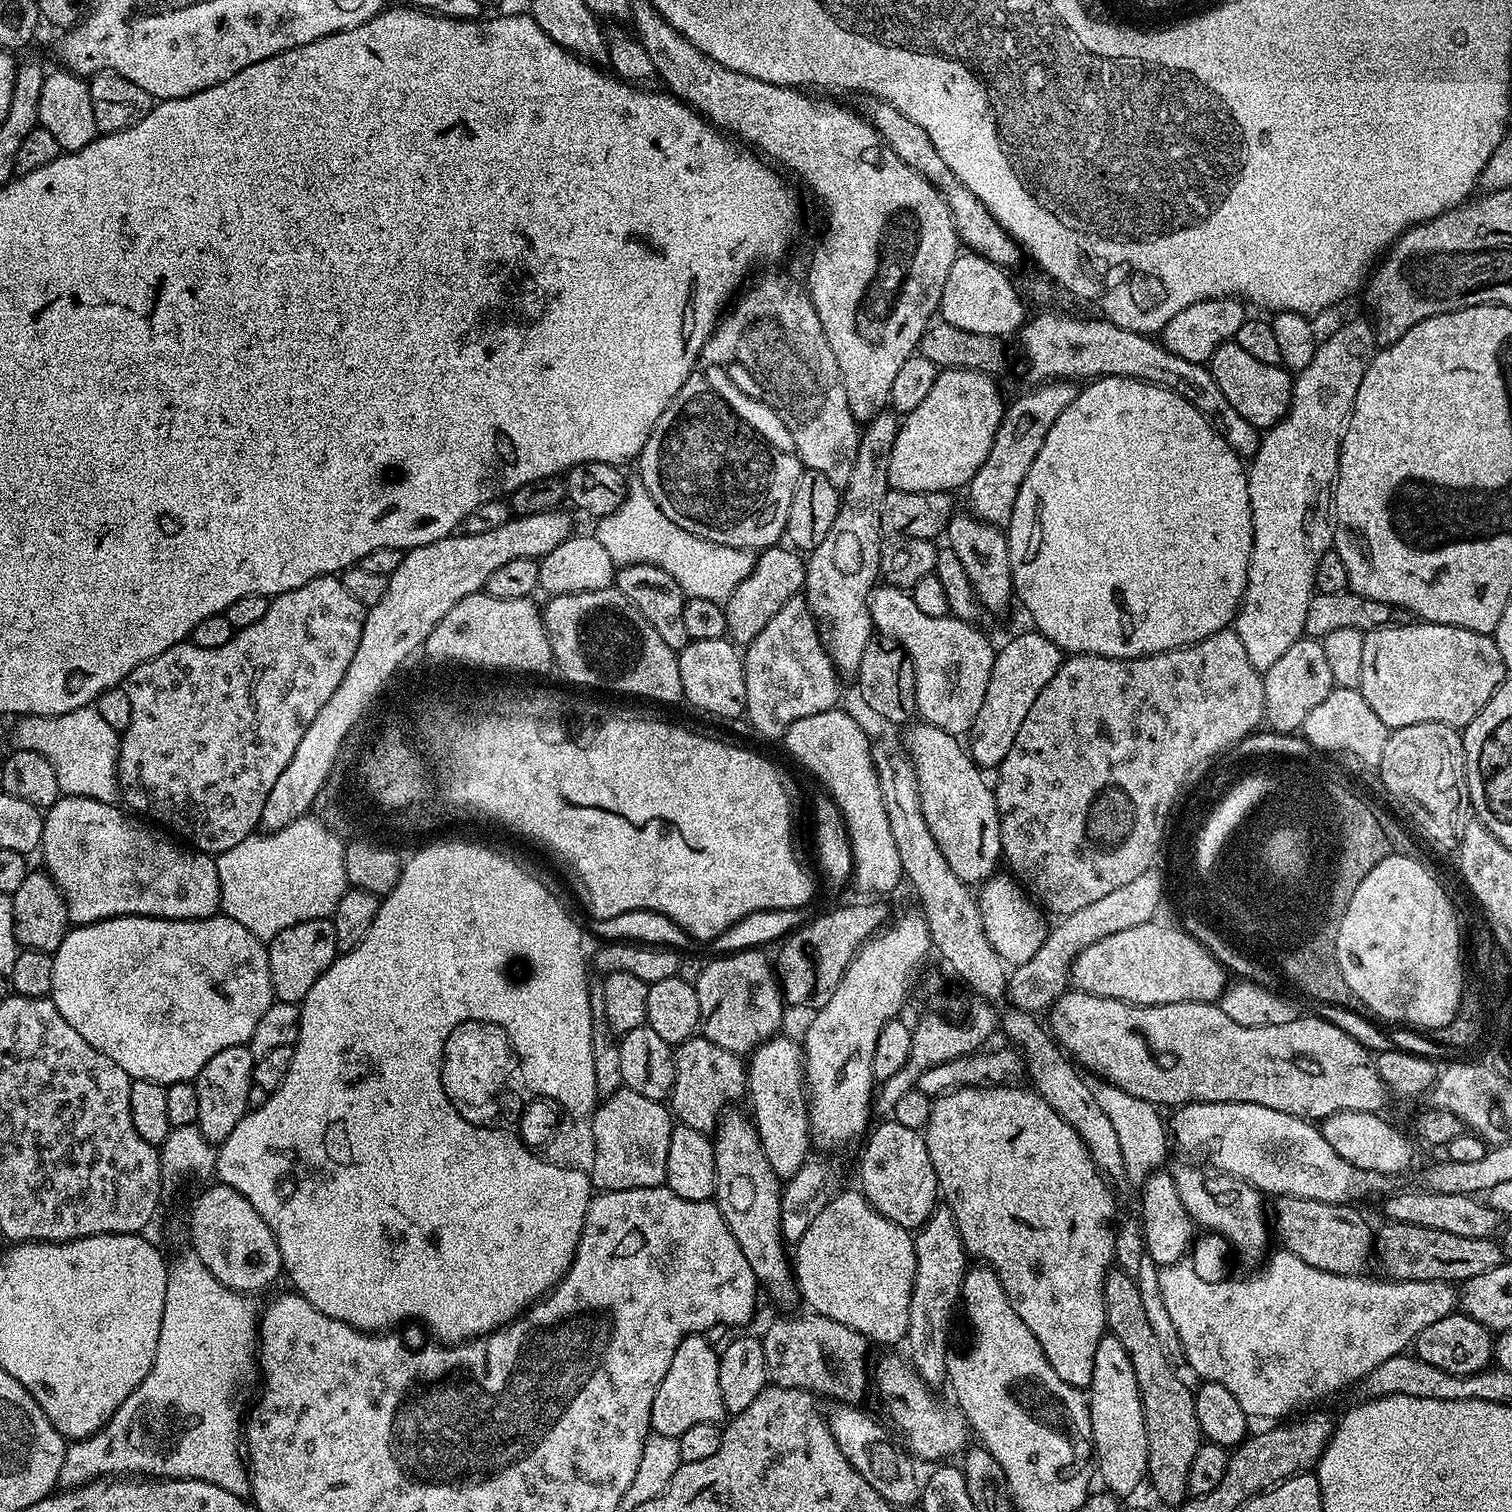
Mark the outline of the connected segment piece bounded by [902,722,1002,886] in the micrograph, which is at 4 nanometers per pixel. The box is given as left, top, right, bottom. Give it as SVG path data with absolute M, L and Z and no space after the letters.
M912 722L907 725L902 747L908 754L916 771L918 794L922 814L926 818L926 826L930 826L930 834L938 842L938 850L942 850L942 858L950 862L950 870L958 874L963 884L969 886L979 885L997 871L996 863L1002 860L1000 850L1000 819L996 809L996 793L993 785L984 781L985 773L977 768L972 757L968 755L965 745L960 744L955 735L938 726L927 722Z

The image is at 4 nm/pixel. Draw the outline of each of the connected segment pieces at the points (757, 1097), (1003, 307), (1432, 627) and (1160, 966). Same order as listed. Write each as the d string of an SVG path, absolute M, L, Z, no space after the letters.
M777 1034L761 1044L759 1048L751 1053L747 1061L748 1069L748 1090L747 1095L752 1096L752 1112L756 1132L762 1142L762 1150L766 1154L766 1162L774 1170L774 1174L779 1176L781 1181L787 1182L792 1176L798 1174L805 1162L809 1160L810 1151L813 1147L812 1131L808 1121L808 1093L806 1091L806 1081L804 1079L804 1053L801 1045L796 1044L785 1034Z
M971 250L957 255L954 266L950 266L950 274L946 274L939 319L950 326L958 326L958 330L970 330L974 334L1008 338L1011 332L1012 335L1019 333L1026 323L1026 300L1021 293L1021 297L1016 293L1015 286L1008 281L1008 275L1005 269L991 264Z
M1392 622L1385 627L1371 629L1365 635L1364 645L1362 646L1362 682L1359 690L1366 698L1366 702L1370 702L1370 710L1374 710L1374 714L1378 714L1378 718L1382 718L1382 722L1390 730L1413 726L1415 723L1422 722L1446 723L1450 727L1462 730L1482 710L1482 706L1486 706L1486 702L1490 702L1490 698L1498 690L1498 686L1504 683L1506 679L1506 669L1496 641L1491 635L1483 632L1466 630L1465 628L1450 626L1449 624L1412 623L1416 624L1395 624L1395 622Z
M1156 923L1130 926L1130 930L1118 930L1118 934L1110 934L1094 942L1094 946L1086 946L1086 950L1082 950L1082 954L1076 956L1076 961L1071 966L1071 983L1086 994L1125 1000L1127 1004L1177 1004L1191 1000L1219 1001L1224 994L1224 989L1230 983L1230 976L1224 964L1183 927L1167 928L1164 924Z

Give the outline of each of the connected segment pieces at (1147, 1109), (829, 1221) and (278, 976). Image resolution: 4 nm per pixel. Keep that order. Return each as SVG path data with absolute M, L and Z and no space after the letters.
M1108 1081L1090 1082L1089 1093L1097 1100L1098 1106L1102 1106L1114 1126L1122 1151L1125 1181L1128 1180L1134 1188L1138 1188L1149 1173L1157 1172L1165 1165L1163 1162L1168 1154L1168 1144L1170 1148L1168 1128L1165 1119L1163 1122L1159 1114L1159 1107L1145 1099L1126 1094Z
M859 1190L841 1191L832 1196L825 1209L818 1214L802 1238L794 1244L794 1279L799 1295L818 1316L829 1316L858 1330L869 1341L896 1344L908 1334L910 1298L916 1277L916 1246L909 1229L890 1222L868 1205Z
M331 919L298 922L273 940L267 941L270 982L275 999L282 1004L300 1004L310 994L310 986L335 962L336 935Z

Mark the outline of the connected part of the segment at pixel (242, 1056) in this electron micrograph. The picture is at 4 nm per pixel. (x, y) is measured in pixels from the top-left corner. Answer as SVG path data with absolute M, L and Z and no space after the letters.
M243 1044L235 1045L210 1058L194 1079L198 1090L198 1118L195 1125L213 1146L219 1146L226 1138L230 1138L234 1126L238 1126L244 1113L249 1111L248 1095L253 1084L253 1063L252 1051Z

